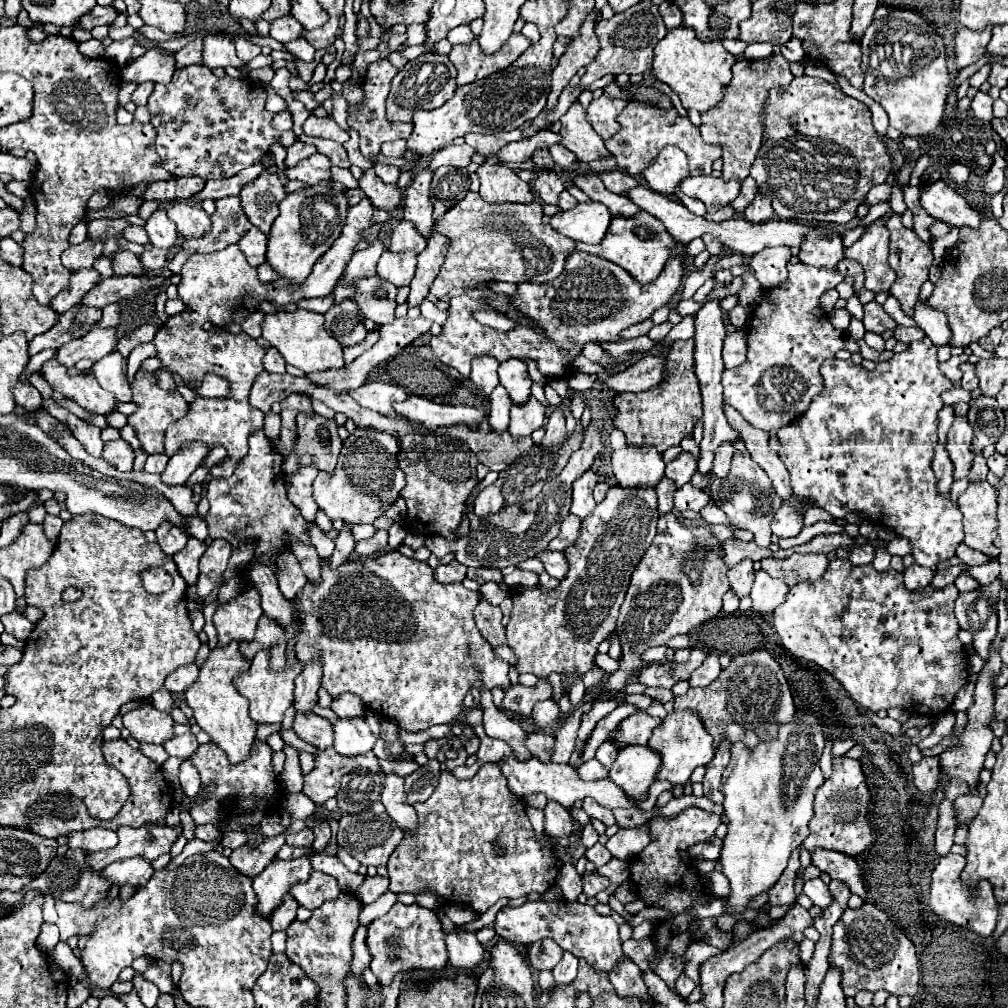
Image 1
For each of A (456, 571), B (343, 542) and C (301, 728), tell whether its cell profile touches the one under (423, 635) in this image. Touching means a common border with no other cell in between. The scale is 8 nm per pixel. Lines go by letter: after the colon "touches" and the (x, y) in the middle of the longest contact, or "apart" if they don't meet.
A: touches (443, 583)
B: touches (338, 565)
C: apart

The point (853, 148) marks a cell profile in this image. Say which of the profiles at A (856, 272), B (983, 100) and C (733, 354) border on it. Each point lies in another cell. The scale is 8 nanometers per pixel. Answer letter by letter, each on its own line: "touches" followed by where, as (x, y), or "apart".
A: apart
B: apart
C: apart

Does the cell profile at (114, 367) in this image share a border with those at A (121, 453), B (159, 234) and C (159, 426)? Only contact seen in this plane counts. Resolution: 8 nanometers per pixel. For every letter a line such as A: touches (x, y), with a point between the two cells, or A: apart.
A: apart
B: apart
C: touches (132, 392)

